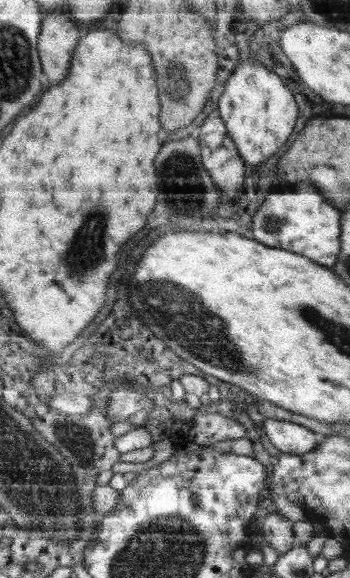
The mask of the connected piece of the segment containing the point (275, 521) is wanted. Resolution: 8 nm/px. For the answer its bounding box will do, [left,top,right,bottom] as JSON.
[261,513,294,554]

